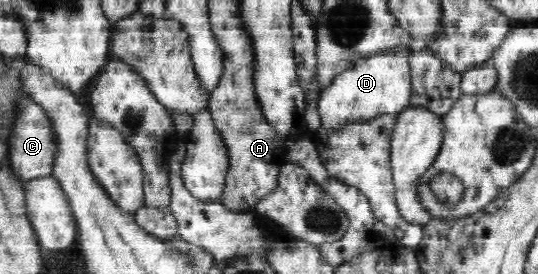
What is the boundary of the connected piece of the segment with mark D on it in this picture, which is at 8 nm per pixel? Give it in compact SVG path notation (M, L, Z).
M397 45L369 58L355 62L351 69L337 74L331 85L318 97L318 111L322 127L345 127L349 123L365 123L379 115L401 113L410 105L412 79L409 57L412 49Z

